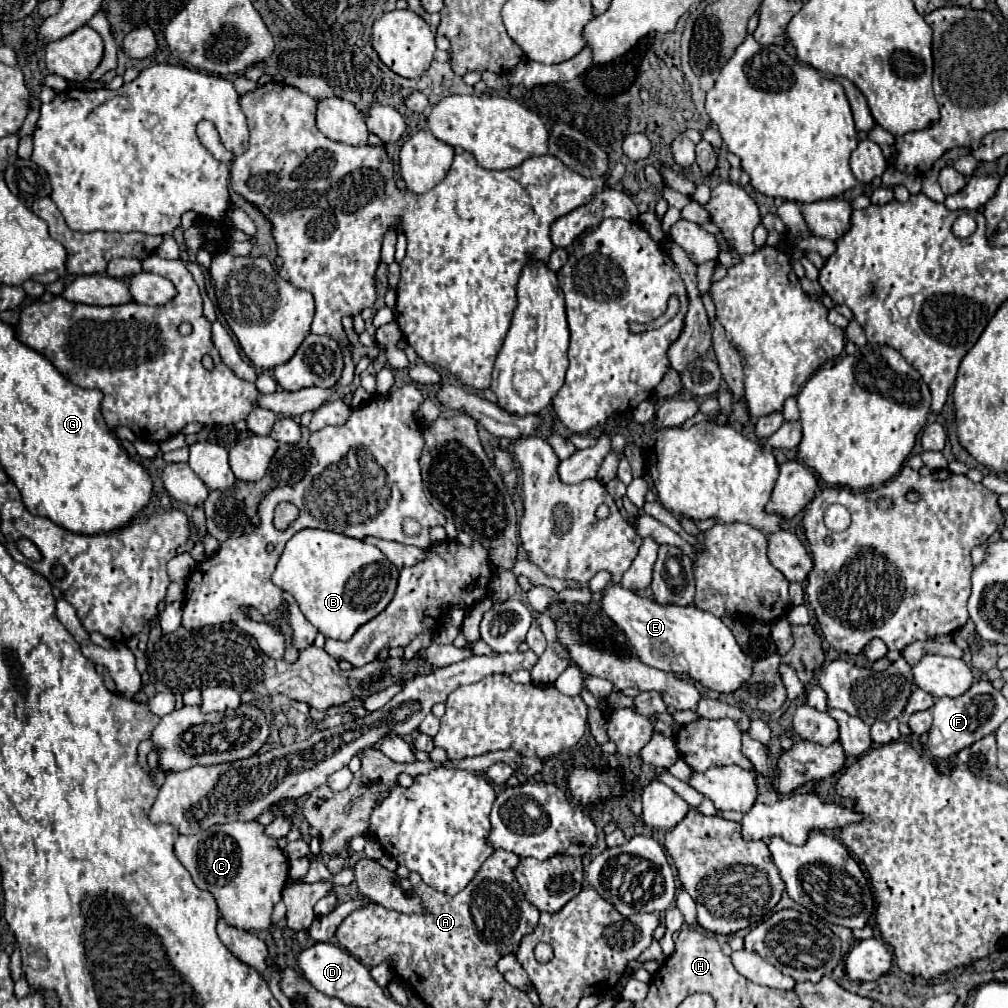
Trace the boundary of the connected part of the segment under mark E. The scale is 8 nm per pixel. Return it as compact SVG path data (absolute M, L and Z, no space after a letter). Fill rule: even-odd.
M608 581L602 591L604 613L624 629L628 643L634 647L636 655L640 655L642 663L666 673L686 673L702 687L722 695L736 691L750 677L752 667L746 663L746 655L738 647L732 631L716 615L694 605L660 605L612 581Z

